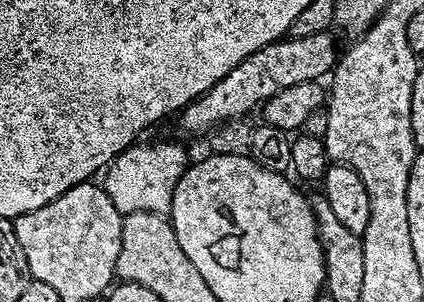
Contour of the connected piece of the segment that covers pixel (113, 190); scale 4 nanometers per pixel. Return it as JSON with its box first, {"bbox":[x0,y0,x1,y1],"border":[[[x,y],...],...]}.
{"bbox":[101,141,189,215],"border":[[[146,141],[127,146],[124,153],[115,156],[101,177],[104,191],[113,199],[113,207],[124,215],[137,211],[170,214],[173,191],[189,164],[186,151],[177,142]]]}

